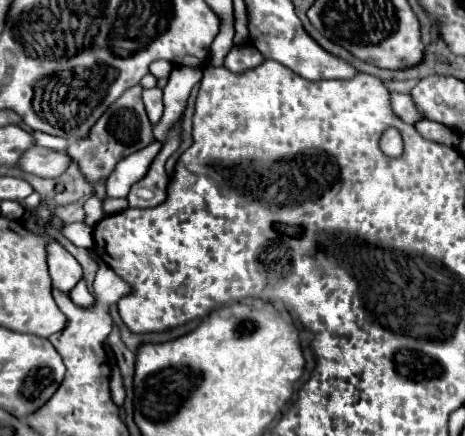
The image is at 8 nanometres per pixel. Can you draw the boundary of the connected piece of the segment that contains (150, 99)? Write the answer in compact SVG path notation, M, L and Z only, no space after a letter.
M150 88L144 90L144 106L148 112L148 118L152 124L156 124L162 118L164 104L162 104L162 90L160 88Z

